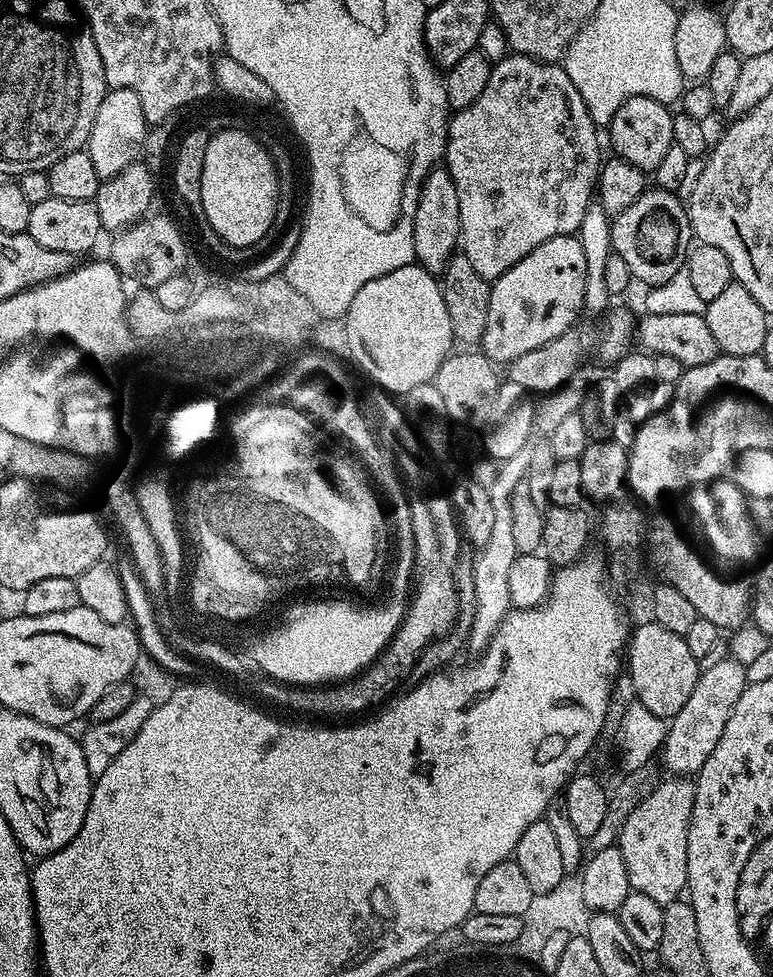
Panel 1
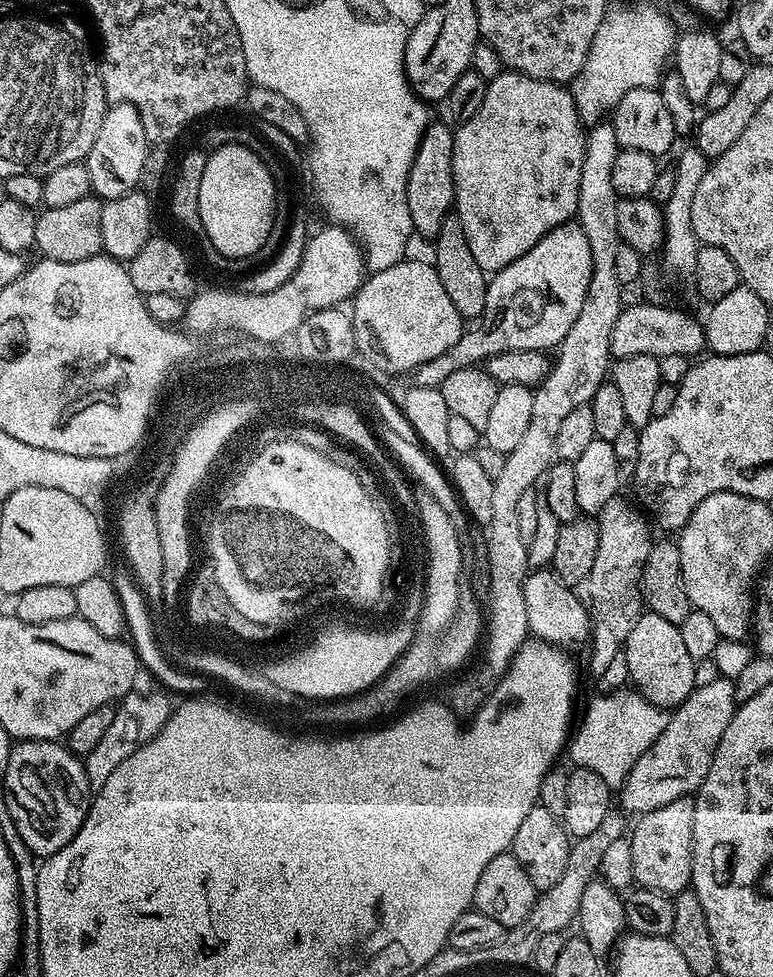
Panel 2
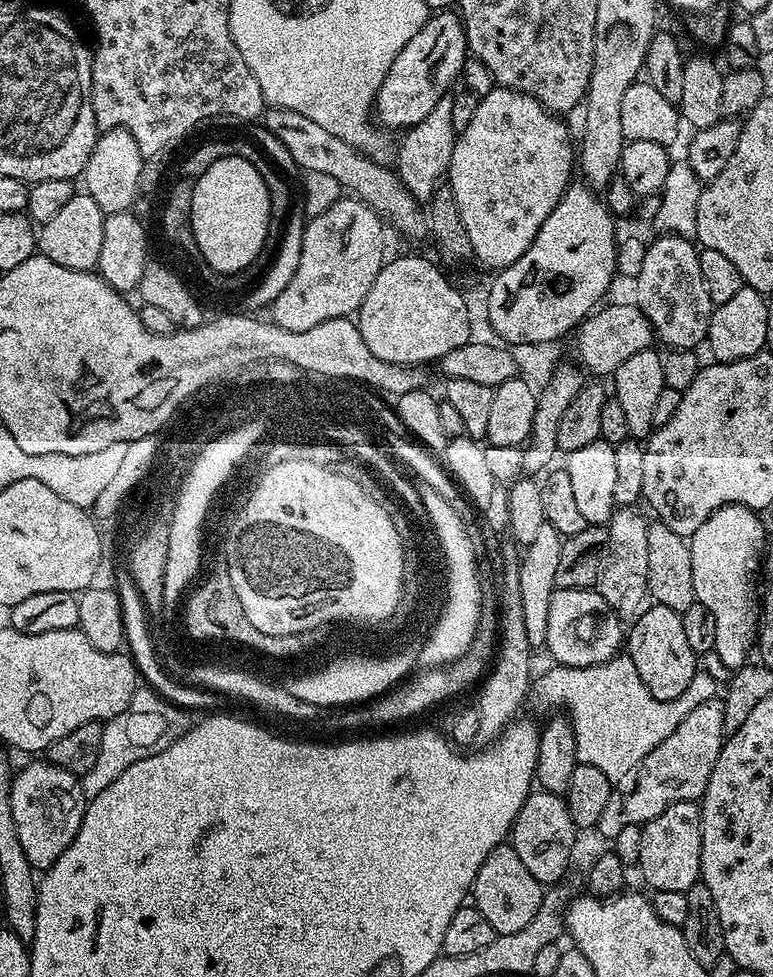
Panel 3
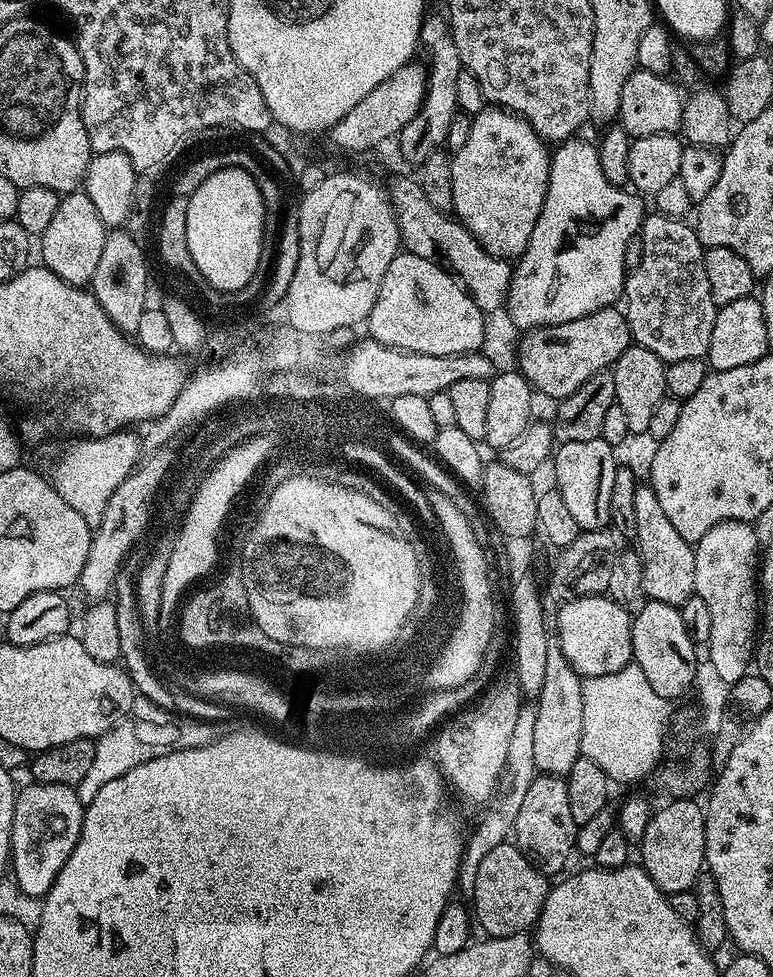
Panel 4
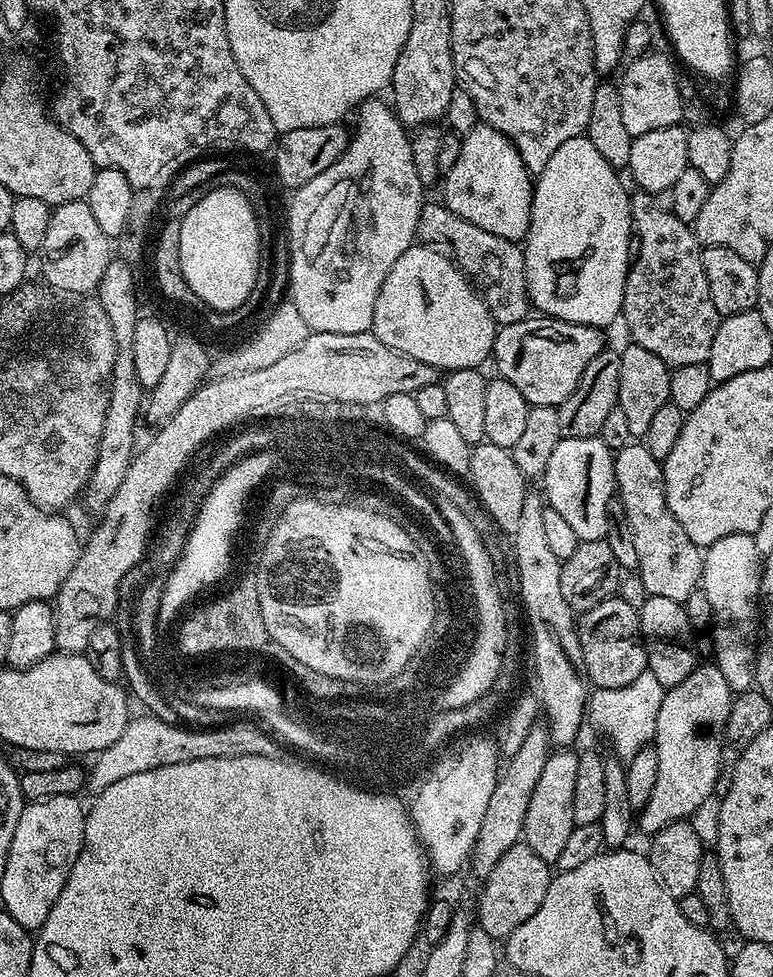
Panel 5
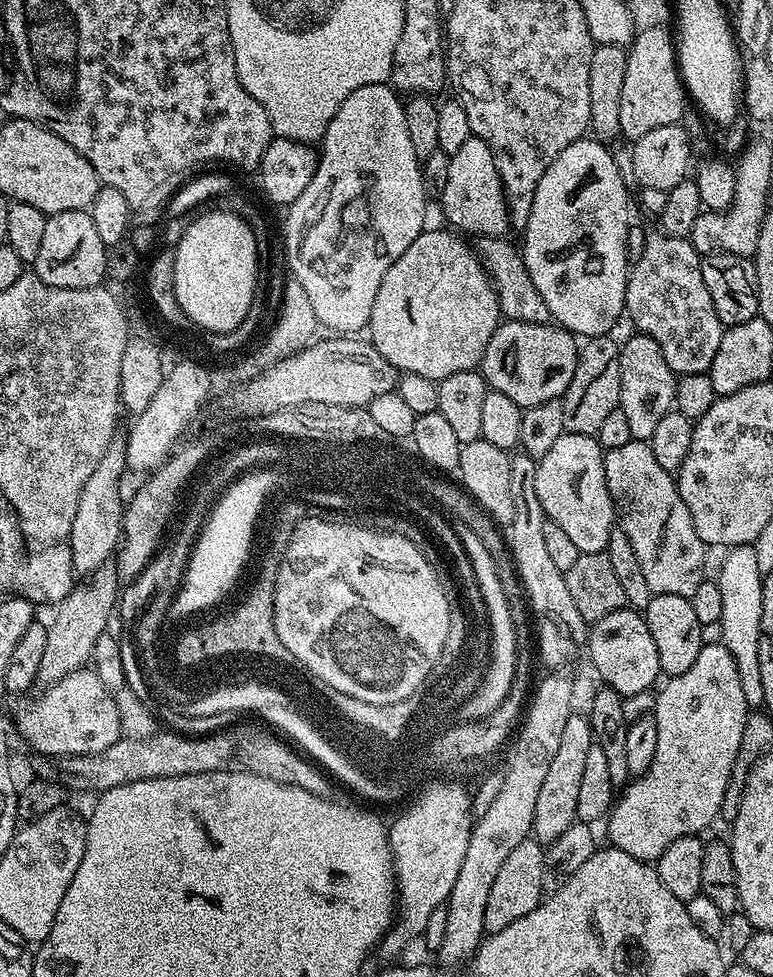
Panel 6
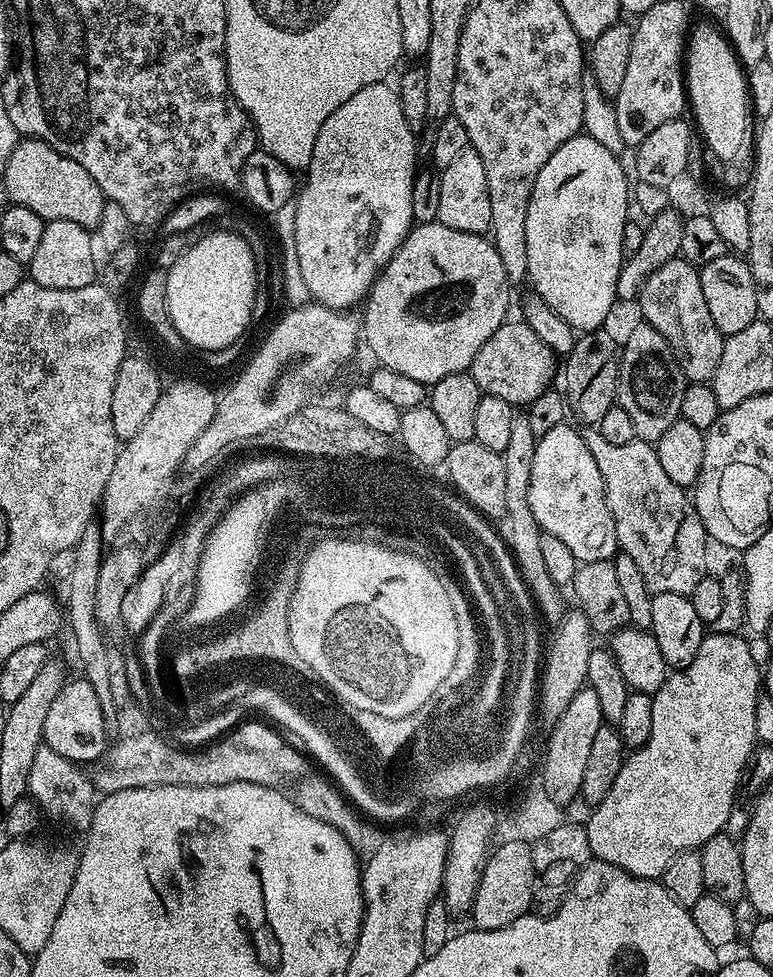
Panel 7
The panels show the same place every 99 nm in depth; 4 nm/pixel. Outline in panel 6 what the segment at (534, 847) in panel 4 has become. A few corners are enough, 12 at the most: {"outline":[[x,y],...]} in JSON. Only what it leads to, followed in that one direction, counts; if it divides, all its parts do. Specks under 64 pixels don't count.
{"outline":[[573,714],[550,761],[531,835],[557,843],[577,823],[578,789],[594,737]]}

